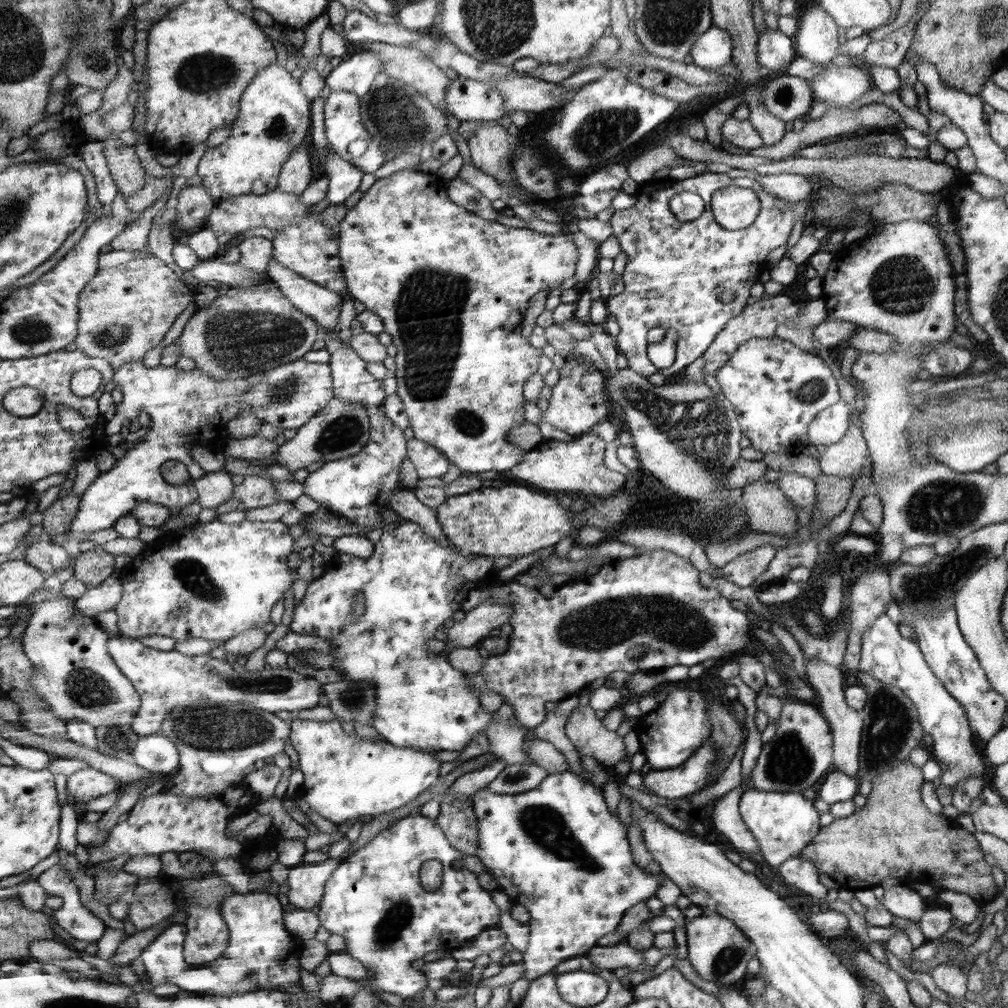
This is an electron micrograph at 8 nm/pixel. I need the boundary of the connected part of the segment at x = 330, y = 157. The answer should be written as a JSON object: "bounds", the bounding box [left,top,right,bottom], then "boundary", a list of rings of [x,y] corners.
{"bounds":[323,153,364,205],"boundary":[[[328,153],[323,158],[326,178],[330,181],[326,199],[330,205],[340,205],[360,189],[364,173],[351,162],[336,153]]]}

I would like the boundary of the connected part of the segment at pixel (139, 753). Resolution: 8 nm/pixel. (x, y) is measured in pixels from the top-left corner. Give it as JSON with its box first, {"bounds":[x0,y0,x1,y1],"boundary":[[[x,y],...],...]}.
{"bounds":[130,735,180,774],"boundary":[[[160,735],[138,737],[130,756],[138,766],[155,774],[172,772],[180,762],[178,747],[171,738]]]}

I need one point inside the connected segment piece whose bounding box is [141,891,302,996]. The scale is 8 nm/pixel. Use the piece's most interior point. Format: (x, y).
(262, 955)

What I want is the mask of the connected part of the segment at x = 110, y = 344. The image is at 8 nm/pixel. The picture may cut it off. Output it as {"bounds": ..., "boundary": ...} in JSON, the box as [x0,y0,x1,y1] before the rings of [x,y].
{"bounds":[74,248,192,370],"boundary":[[[144,248],[140,252],[134,252],[138,256],[134,260],[114,268],[99,269],[79,297],[80,332],[77,334],[77,341],[74,344],[92,358],[106,359],[114,370],[131,362],[142,362],[144,354],[148,350],[156,348],[166,338],[166,334],[174,326],[176,318],[192,302],[192,294],[188,292],[188,288],[182,284],[182,280],[168,268],[164,261],[149,255],[140,258],[142,254],[147,253],[150,252]]]}

